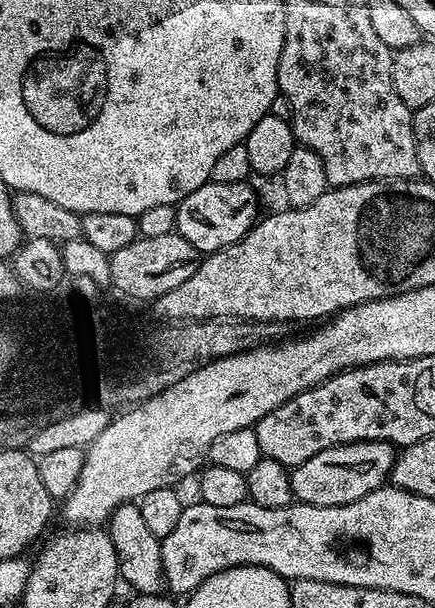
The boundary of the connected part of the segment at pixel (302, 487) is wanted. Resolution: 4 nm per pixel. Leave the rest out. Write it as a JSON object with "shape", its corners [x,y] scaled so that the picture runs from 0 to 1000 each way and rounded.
{"shape":[[[802,727],[745,737],[745,743],[726,743],[726,750],[667,773],[667,801],[678,821],[699,829],[809,829],[809,822],[828,822],[828,816],[846,816],[846,809],[890,798],[908,755],[908,735],[894,727]]]}

